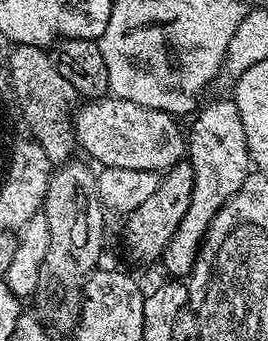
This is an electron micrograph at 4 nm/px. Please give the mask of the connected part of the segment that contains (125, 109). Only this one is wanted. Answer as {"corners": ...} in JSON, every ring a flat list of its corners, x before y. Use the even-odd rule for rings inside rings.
{"corners":[[112,95,90,100,75,113,80,148,85,148,104,167,131,167,133,171,164,171,186,156,187,137,177,126,177,121,172,113,143,107]]}

